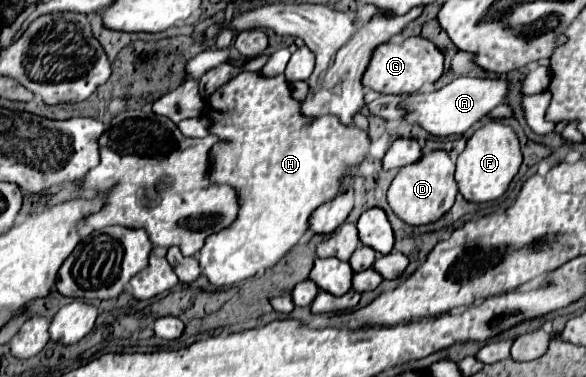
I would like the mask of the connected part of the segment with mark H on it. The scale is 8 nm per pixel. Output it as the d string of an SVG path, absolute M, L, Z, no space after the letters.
M242 72L242 74L238 74L236 78L232 78L228 84L224 84L220 90L216 90L212 96L208 96L208 114L206 114L206 116L208 116L208 120L210 120L210 134L216 134L216 136L228 140L228 142L220 142L220 144L216 144L216 146L212 148L212 168L210 168L212 172L210 172L210 178L212 178L214 182L218 182L218 184L228 184L228 186L232 186L232 188L238 192L238 196L240 196L240 216L238 216L238 220L236 220L232 226L228 226L226 230L220 230L220 232L208 236L204 248L202 248L202 250L198 252L198 256L196 256L196 260L198 260L200 268L202 268L202 274L210 280L210 284L212 284L214 288L234 286L234 284L238 284L238 282L242 282L242 280L246 280L246 278L252 278L252 276L258 274L260 270L272 268L284 254L288 254L290 248L296 246L296 242L298 242L298 240L304 236L304 232L308 230L308 218L310 218L310 214L312 214L320 204L324 204L324 202L328 202L328 200L332 200L332 198L336 196L336 192L340 190L340 176L344 176L346 168L348 168L348 166L354 166L354 164L360 164L360 162L364 160L366 152L368 152L370 140L368 140L368 134L364 134L360 128L356 128L356 126L342 126L342 124L338 122L336 116L322 116L322 118L316 118L316 120L304 118L304 116L300 116L300 110L298 110L298 108L300 108L300 102L294 100L294 98L290 96L288 82L286 82L284 76L266 78L266 76L260 76L258 72Z

